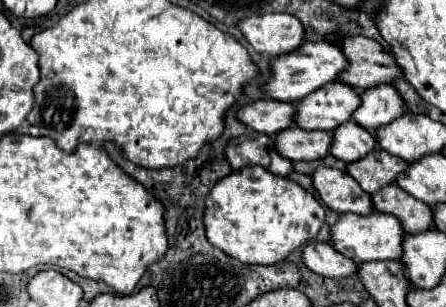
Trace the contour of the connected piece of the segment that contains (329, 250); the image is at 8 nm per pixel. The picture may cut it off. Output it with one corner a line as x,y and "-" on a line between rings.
306,243
302,259
310,271
322,277
350,277
356,273
356,263
338,253
330,243

